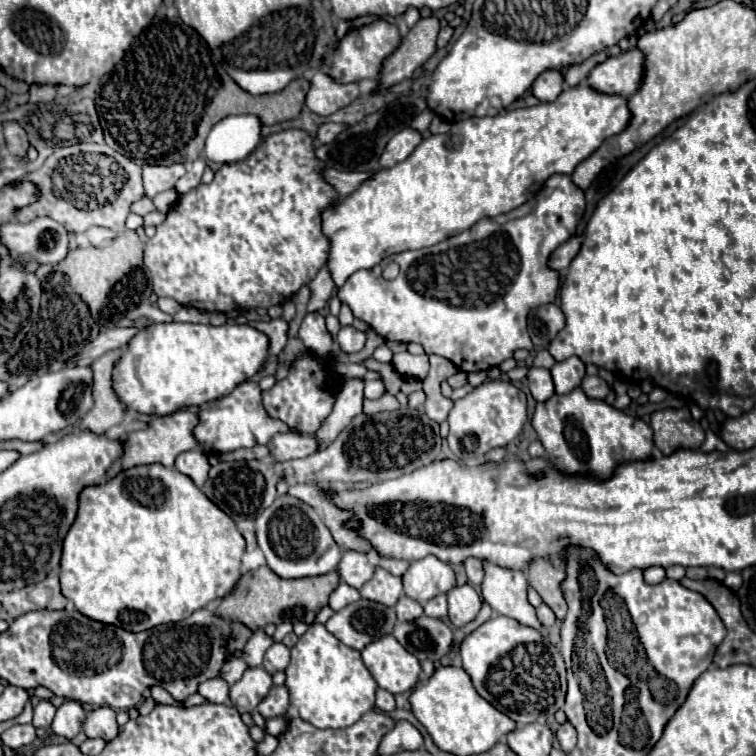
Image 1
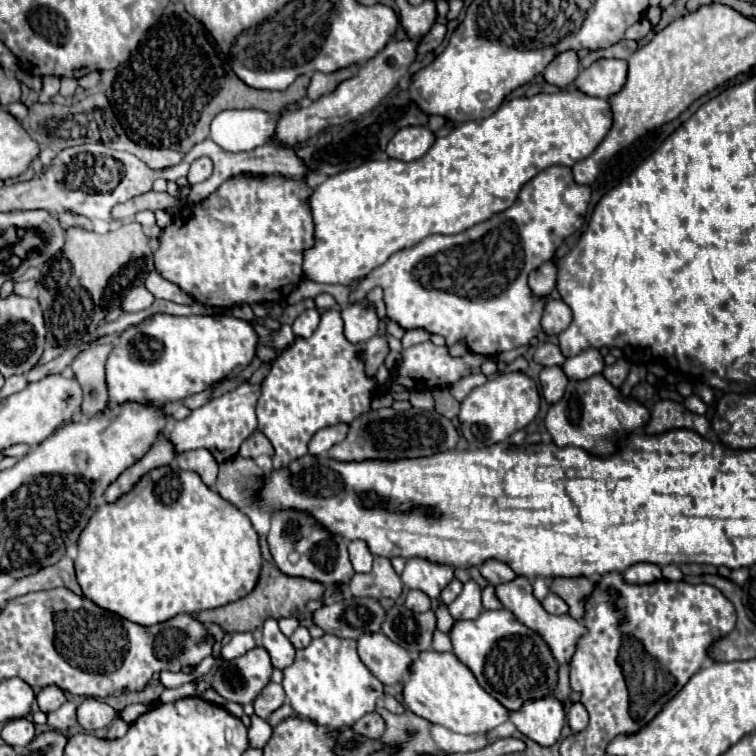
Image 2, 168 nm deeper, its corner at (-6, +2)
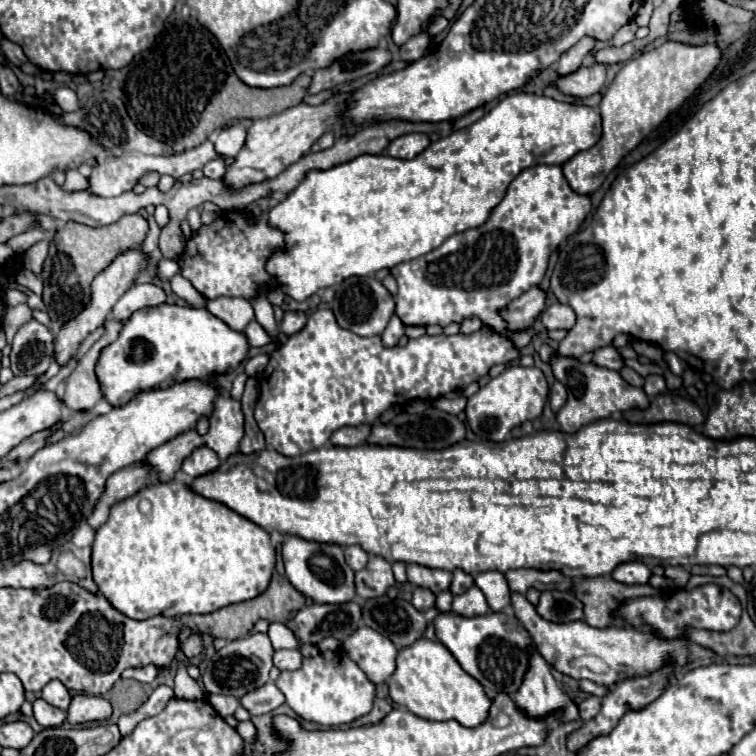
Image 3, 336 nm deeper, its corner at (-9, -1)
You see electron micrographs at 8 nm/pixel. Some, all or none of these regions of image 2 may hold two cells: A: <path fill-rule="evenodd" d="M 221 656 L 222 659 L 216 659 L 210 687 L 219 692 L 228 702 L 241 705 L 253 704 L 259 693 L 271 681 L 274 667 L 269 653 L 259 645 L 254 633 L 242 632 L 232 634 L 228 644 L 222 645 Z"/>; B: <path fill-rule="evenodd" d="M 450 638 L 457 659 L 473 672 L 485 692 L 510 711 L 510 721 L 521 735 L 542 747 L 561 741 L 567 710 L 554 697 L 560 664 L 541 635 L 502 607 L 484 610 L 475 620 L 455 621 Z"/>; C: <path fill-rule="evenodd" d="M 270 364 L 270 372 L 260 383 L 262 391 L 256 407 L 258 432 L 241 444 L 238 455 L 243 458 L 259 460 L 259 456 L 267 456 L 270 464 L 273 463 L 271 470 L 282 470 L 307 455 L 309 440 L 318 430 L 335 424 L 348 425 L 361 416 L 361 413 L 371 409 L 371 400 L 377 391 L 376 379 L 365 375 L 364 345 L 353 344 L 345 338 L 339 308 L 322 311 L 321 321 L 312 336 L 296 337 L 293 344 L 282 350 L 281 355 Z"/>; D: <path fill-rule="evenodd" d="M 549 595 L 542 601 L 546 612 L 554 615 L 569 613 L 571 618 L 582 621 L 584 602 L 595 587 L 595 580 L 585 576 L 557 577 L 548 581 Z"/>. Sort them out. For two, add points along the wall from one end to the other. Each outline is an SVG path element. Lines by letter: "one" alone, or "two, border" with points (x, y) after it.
A: two, border (258, 644), (243, 655), (230, 661), (222, 659)
B: two, border (553, 697), (527, 702), (519, 710), (510, 712)
C: two, border (258, 431), (272, 445), (273, 454), (270, 460)
D: two, border (549, 591), (553, 592), (566, 605), (568, 612)

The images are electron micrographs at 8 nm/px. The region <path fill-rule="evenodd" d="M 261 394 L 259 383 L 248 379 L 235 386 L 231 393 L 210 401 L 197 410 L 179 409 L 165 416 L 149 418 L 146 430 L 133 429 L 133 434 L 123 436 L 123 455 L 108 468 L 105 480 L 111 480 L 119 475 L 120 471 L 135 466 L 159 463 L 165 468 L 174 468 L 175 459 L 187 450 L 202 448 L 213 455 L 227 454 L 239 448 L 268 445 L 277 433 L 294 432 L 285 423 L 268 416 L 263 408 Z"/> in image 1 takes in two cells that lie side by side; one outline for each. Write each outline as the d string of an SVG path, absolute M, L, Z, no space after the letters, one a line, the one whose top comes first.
M248 379L235 386L231 393L197 408L195 413L198 415L198 422L194 426L193 435L200 447L205 452L221 455L239 448L268 445L275 434L294 432L285 423L268 416L267 411L263 408L261 394L259 383Z
M179 409L176 412L165 416L151 417L148 420L148 428L145 430L133 429L133 434L123 436L124 452L116 462L112 463L106 473L106 481L115 478L122 470L144 466L149 464L163 464L165 468L174 468L175 459L179 454L187 450L200 449L200 444L193 435L194 426L197 425L198 415L193 409Z

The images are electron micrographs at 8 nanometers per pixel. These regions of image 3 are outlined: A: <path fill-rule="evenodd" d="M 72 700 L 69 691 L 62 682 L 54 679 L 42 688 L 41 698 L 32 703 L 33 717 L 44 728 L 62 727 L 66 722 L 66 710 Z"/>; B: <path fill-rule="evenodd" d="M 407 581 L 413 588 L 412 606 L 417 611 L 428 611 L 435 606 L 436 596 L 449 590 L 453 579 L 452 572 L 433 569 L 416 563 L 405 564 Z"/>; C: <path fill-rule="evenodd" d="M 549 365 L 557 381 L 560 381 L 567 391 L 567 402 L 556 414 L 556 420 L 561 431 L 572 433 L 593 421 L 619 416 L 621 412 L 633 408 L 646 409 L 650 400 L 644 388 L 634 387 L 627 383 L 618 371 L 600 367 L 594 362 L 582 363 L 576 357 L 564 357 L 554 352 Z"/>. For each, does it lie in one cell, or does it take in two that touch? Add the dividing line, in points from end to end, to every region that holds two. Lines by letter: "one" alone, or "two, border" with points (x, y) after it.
A: two, border (41, 698), (53, 705), (64, 711)
B: two, border (414, 587), (426, 587), (435, 596)
C: one

